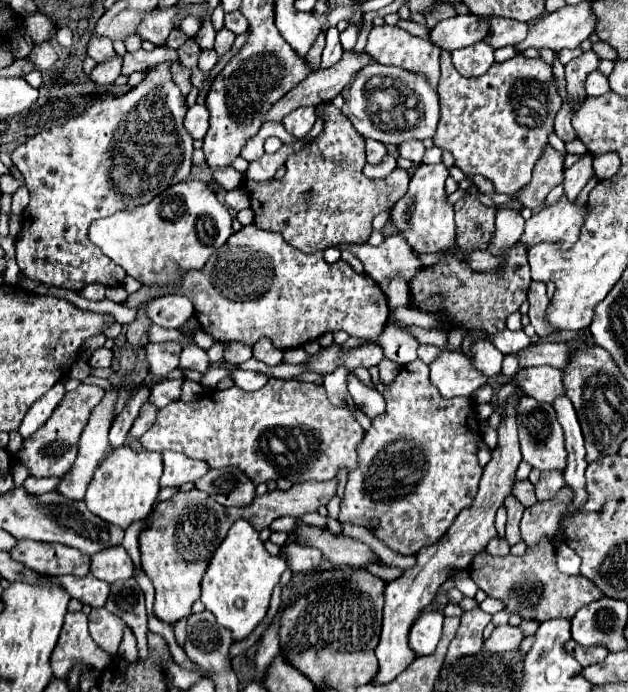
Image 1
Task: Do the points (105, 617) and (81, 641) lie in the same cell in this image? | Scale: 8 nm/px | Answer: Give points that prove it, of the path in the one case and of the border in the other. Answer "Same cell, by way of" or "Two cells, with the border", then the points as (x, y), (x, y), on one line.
Two cells, with the border (88, 616), (89, 632), (92, 639), (98, 647), (101, 647), (101, 650), (113, 656)

